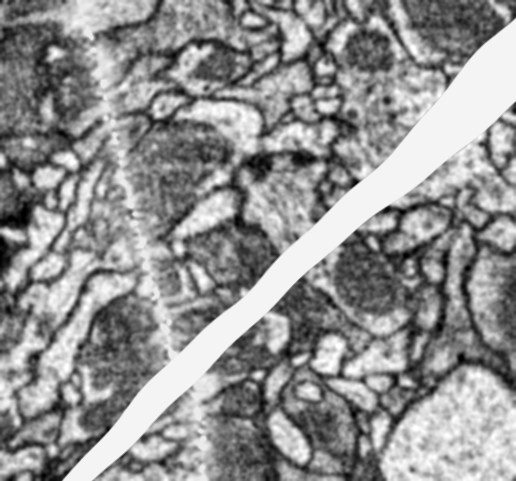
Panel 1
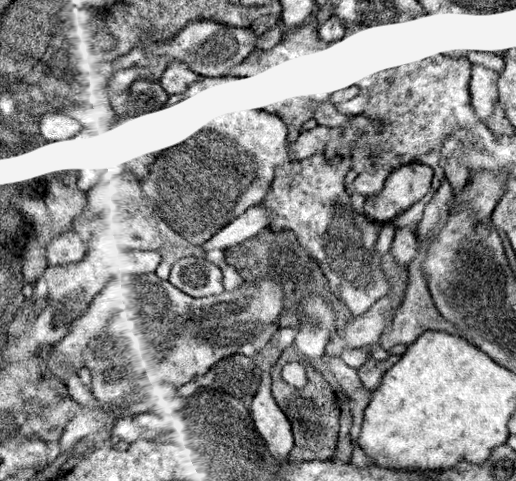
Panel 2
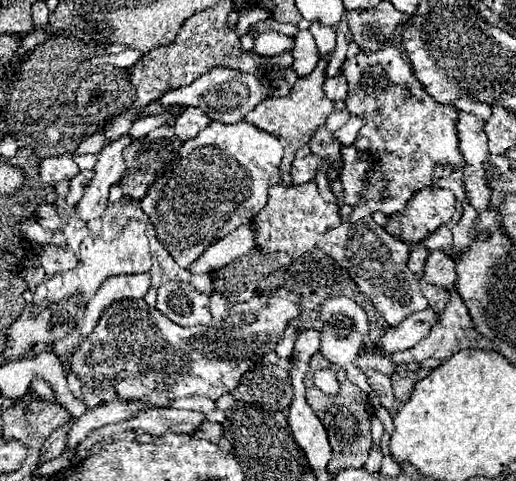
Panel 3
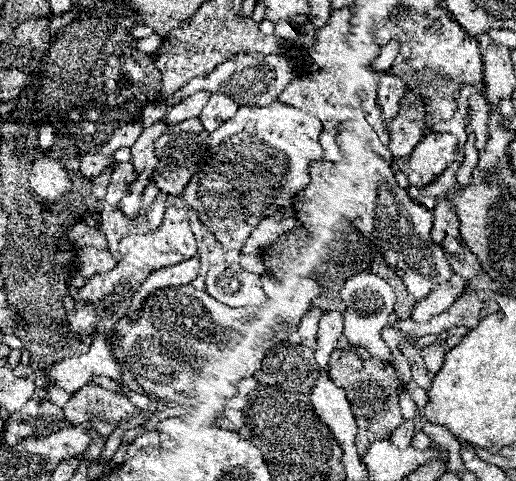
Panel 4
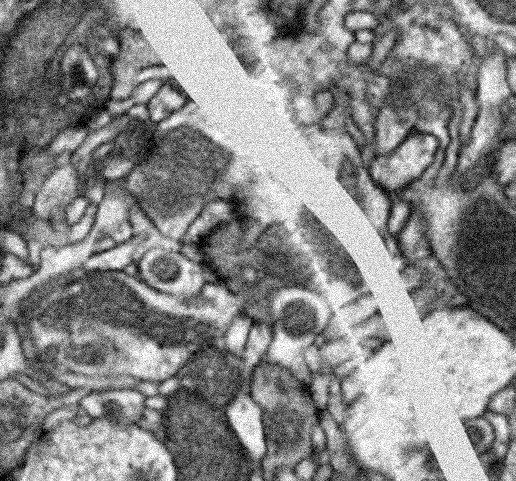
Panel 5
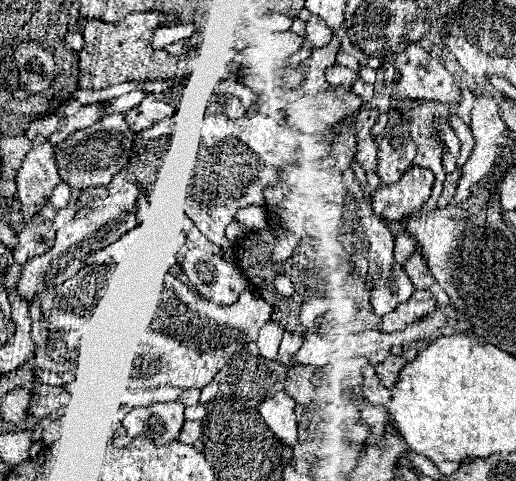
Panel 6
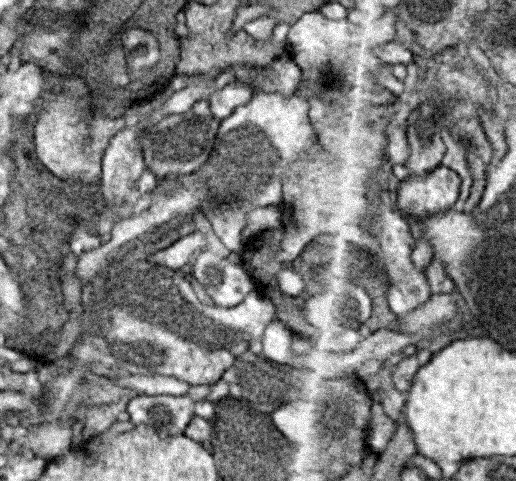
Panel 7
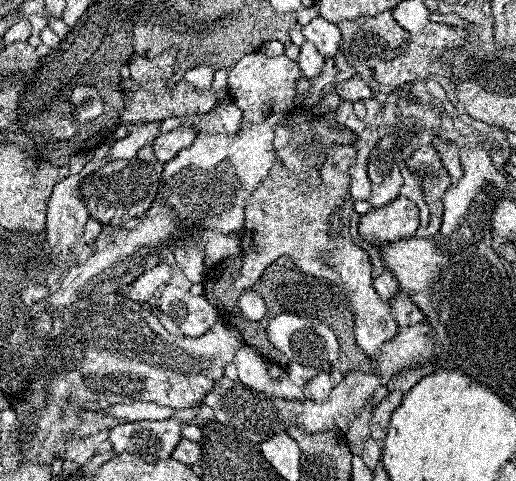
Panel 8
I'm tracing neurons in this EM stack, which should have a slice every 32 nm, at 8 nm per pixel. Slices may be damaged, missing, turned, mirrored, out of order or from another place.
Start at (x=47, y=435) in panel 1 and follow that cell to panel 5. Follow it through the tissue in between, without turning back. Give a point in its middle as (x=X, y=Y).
(x=35, y=408)

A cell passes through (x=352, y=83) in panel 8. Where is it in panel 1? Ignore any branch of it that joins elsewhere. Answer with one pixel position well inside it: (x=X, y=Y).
(x=324, y=67)

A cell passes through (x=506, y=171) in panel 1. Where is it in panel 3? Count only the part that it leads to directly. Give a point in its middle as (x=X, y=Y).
(x=514, y=151)

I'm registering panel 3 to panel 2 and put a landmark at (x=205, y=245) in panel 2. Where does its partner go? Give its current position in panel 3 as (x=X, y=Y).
(x=191, y=266)

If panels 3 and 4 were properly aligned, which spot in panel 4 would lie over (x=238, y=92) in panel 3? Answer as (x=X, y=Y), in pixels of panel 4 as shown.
(x=264, y=74)

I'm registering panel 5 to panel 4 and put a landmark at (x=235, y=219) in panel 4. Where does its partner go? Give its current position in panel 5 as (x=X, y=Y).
(x=175, y=208)

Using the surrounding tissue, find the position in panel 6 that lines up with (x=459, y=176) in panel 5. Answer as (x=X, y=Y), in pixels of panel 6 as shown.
(x=459, y=207)

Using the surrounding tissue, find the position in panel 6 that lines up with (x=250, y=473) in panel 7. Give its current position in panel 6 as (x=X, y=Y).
(x=242, y=469)

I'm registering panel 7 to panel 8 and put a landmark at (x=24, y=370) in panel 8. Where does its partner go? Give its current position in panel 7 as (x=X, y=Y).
(x=50, y=333)

